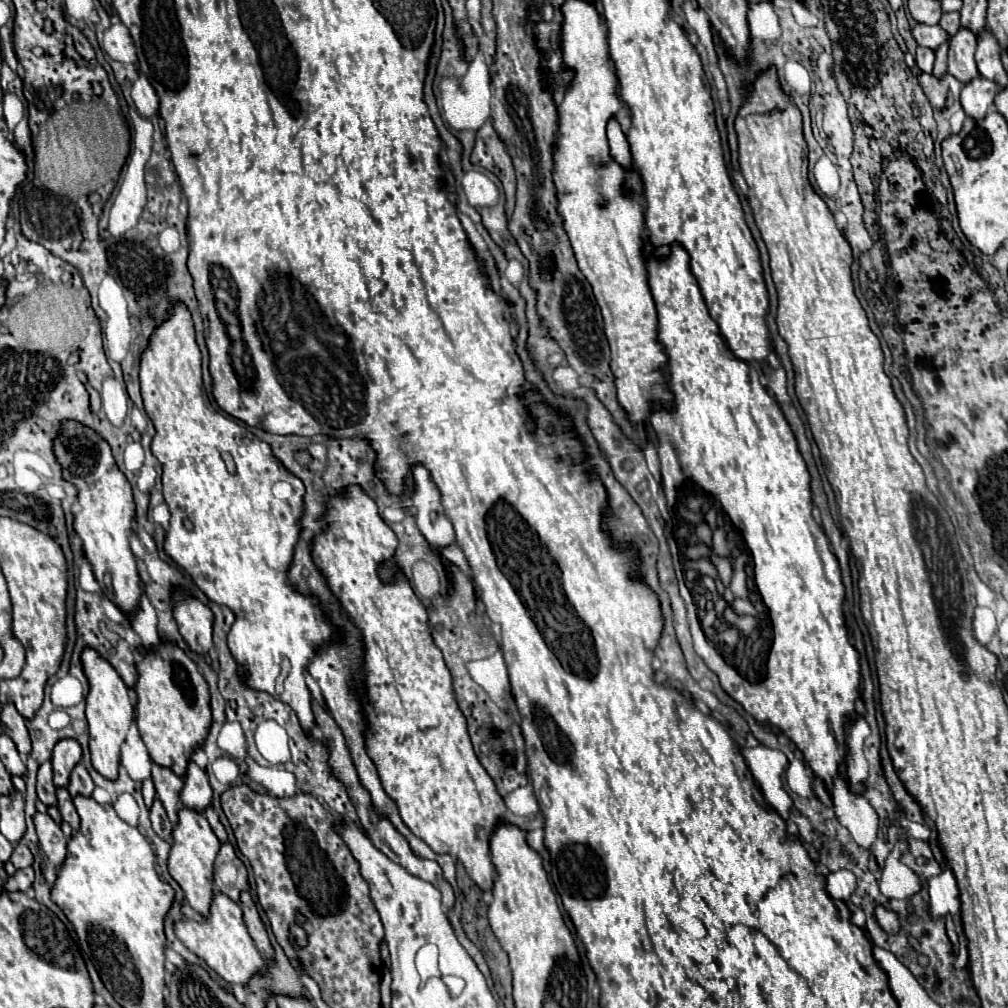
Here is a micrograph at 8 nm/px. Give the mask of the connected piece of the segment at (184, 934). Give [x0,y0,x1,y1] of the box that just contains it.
[174,891,264,985]

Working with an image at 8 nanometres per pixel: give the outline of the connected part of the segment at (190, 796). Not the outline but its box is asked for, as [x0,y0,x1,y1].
[180,761,212,811]

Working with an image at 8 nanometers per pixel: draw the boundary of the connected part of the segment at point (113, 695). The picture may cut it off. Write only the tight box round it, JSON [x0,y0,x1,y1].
[82,647,134,779]

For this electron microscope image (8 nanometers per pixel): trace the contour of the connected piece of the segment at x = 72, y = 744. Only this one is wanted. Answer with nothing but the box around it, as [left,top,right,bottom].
[52,739,82,787]

